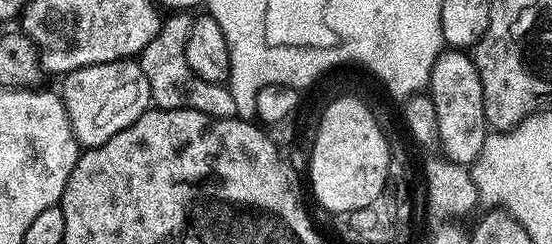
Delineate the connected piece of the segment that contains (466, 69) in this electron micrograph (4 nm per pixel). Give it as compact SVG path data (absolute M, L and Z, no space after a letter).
M453 48L443 49L436 64L430 67L428 96L434 101L439 120L441 153L456 165L469 167L470 162L477 163L483 157L488 127L484 116L484 92L473 57Z

